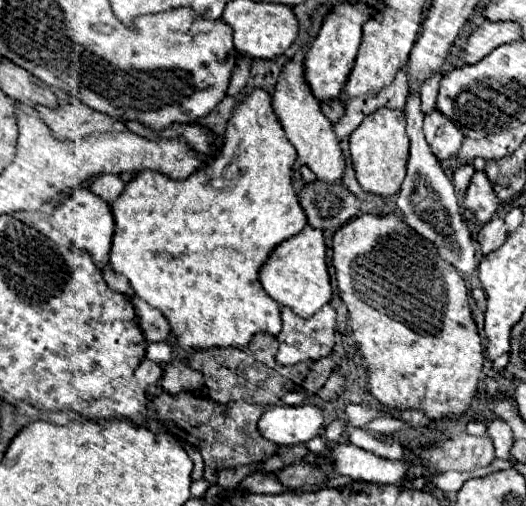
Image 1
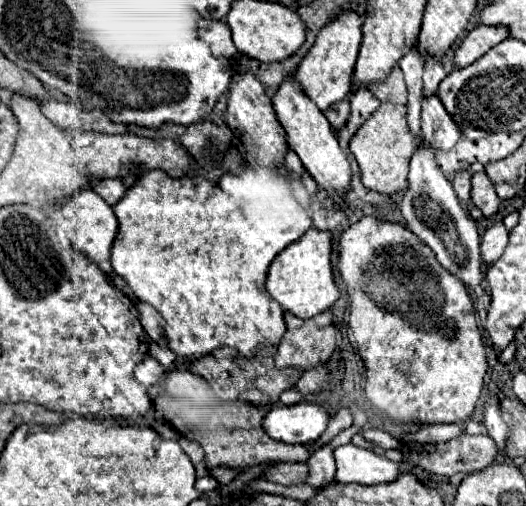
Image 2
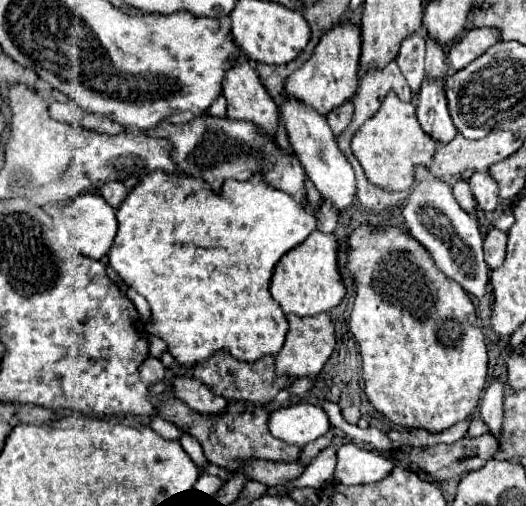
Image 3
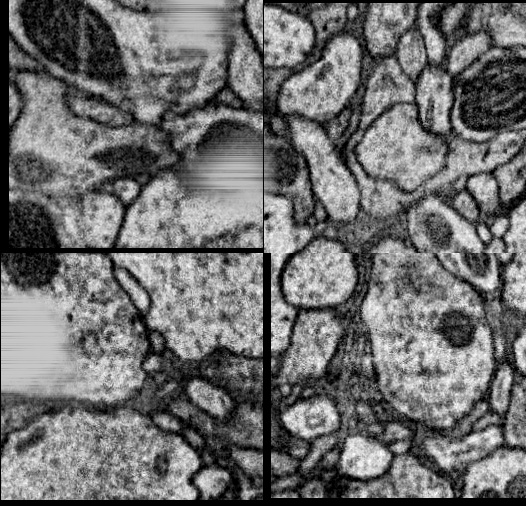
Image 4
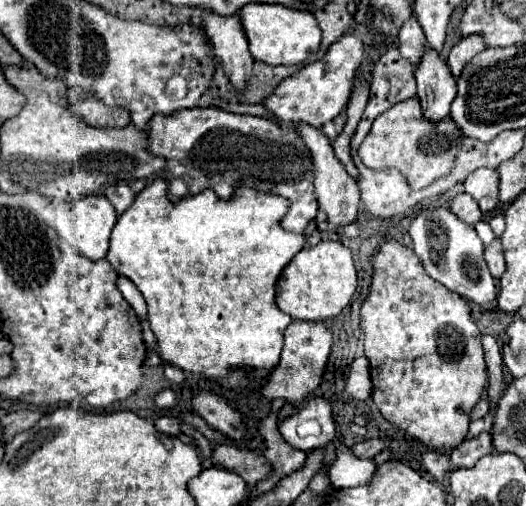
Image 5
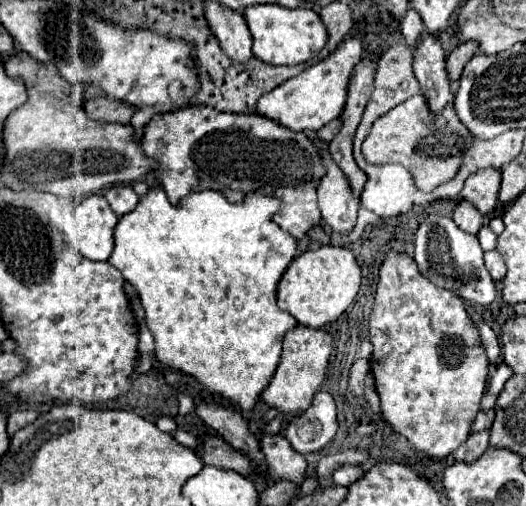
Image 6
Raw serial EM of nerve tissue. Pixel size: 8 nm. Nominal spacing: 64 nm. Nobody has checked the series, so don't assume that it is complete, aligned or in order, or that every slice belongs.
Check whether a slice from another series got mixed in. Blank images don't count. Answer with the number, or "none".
none

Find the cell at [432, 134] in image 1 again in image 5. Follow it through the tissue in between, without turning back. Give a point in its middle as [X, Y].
[436, 87]

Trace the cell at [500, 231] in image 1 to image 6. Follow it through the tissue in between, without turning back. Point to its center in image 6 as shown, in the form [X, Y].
[495, 264]

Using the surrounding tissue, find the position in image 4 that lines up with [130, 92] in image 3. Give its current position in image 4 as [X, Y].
[139, 87]

